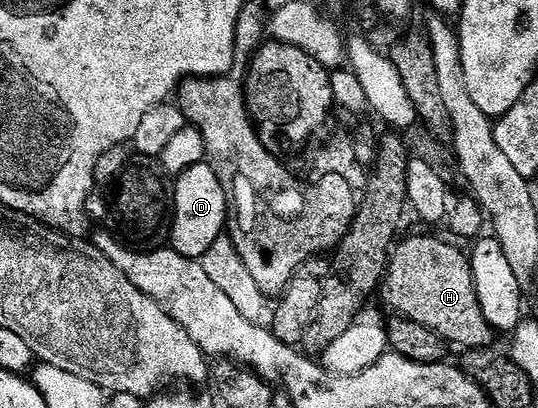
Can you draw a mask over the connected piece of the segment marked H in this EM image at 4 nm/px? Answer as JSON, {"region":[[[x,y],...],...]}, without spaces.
{"region":[[[415,235],[412,239],[405,239],[394,248],[387,264],[387,274],[381,284],[381,296],[383,295],[384,301],[395,310],[395,313],[437,333],[448,344],[456,343],[460,349],[490,348],[497,335],[482,312],[468,252],[446,243],[443,239],[434,239],[431,235]]]}

